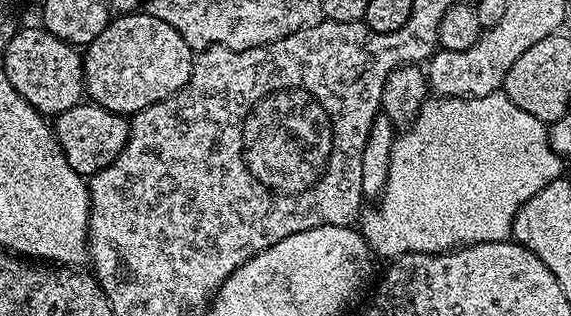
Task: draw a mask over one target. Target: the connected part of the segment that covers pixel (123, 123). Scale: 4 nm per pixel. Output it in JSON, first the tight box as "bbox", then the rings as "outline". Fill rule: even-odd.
{"bbox":[51,101,129,177],"outline":[[[82,101],[59,113],[52,120],[51,126],[67,157],[67,165],[71,165],[71,169],[83,177],[107,169],[107,165],[111,165],[111,161],[123,153],[129,136],[129,119],[126,116],[103,109],[92,101]]]}

